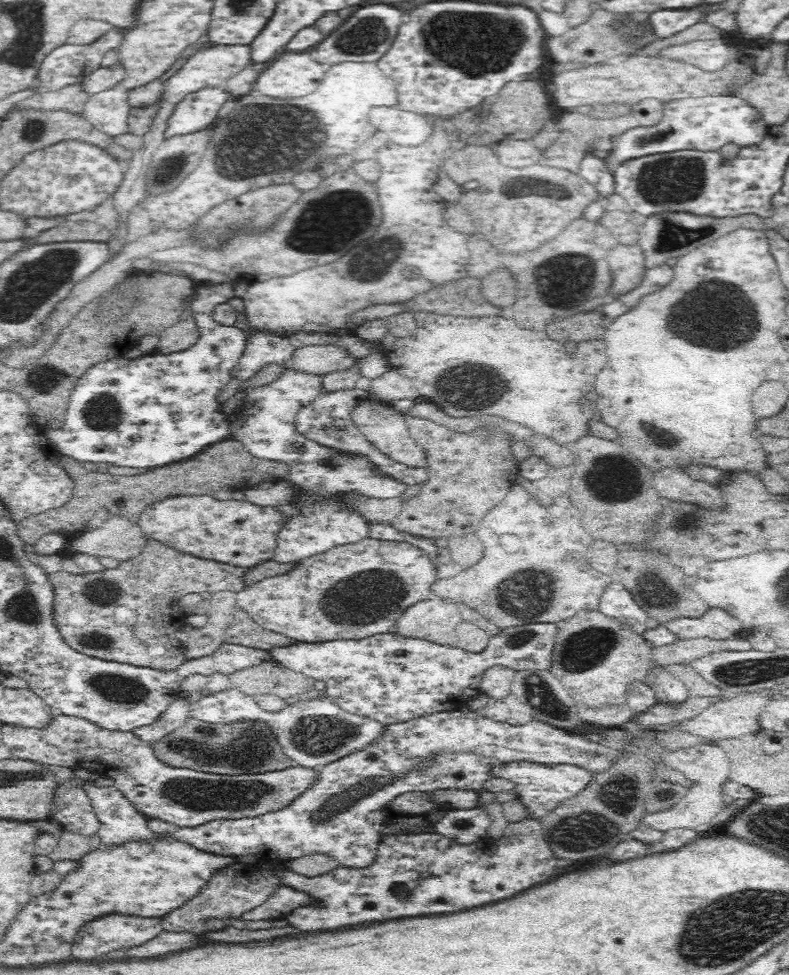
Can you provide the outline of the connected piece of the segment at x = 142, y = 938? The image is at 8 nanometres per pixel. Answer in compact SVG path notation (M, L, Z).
M110 914L98 920L92 920L88 924L84 924L77 932L72 946L72 954L74 958L94 958L118 948L130 948L130 946L138 946L150 938L154 938L160 934L161 919L159 918L142 918L138 916L122 916L121 914Z

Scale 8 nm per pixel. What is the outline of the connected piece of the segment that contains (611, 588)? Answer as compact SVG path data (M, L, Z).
M610 582L606 586L600 598L599 610L631 627L638 635L646 630L648 611L618 582Z

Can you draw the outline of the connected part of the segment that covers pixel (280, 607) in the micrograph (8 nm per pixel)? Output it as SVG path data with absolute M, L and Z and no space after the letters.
M366 537L360 542L340 545L309 556L299 561L287 573L266 577L248 585L244 590L237 591L236 603L260 626L281 635L294 636L294 641L298 643L362 640L369 636L388 633L388 628L394 627L399 611L434 594L432 591L432 584L436 580L434 566L438 564L415 545L404 541Z

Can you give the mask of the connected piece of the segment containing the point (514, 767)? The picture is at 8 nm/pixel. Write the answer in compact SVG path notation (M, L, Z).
M526 760L506 761L493 764L489 770L489 778L503 778L512 781L512 795L518 797L526 807L527 819L539 821L557 805L579 793L593 778L593 772L580 765L568 763L537 763Z

